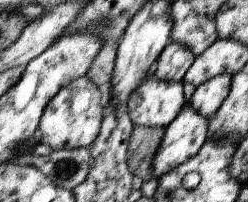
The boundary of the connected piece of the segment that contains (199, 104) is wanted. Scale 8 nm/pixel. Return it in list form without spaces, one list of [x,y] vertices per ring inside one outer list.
[[[223,73],[209,79],[203,85],[199,85],[188,103],[204,117],[211,118],[217,109],[223,105],[223,101],[227,99],[232,83],[232,76]]]

